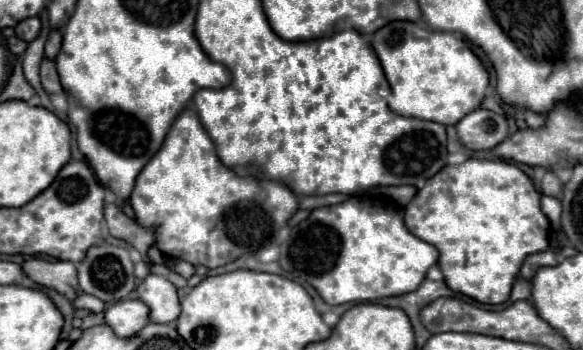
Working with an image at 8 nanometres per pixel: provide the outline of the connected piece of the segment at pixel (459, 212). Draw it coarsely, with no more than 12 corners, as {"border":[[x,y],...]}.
{"border":[[444,166],[404,206],[448,288],[506,302],[548,250],[518,166]]}

